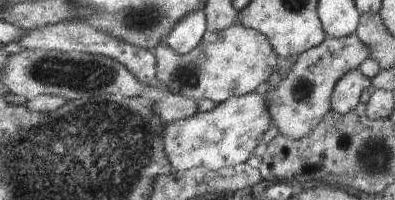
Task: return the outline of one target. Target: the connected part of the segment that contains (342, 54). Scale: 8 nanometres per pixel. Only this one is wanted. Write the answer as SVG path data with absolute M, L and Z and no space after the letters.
M355 34L344 38L327 36L322 44L295 56L290 72L276 84L270 84L265 93L272 125L290 140L308 136L312 128L332 110L331 96L338 80L350 70L359 68L366 58L370 58L370 50Z

